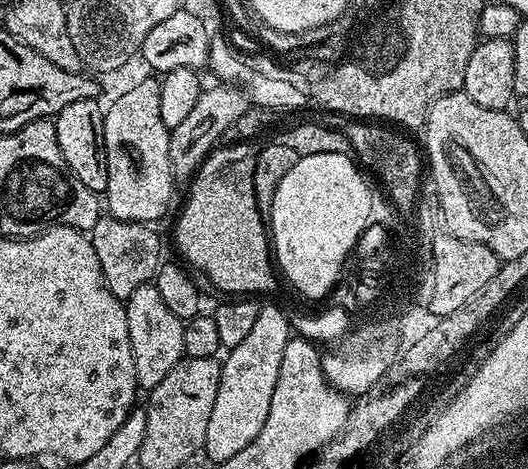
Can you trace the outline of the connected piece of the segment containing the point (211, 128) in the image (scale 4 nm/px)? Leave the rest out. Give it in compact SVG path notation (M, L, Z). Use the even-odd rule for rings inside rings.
M214 84L214 87L203 89L196 100L196 108L180 124L173 126L170 132L170 159L175 179L193 179L194 174L202 167L203 160L222 142L225 129L236 123L248 107L248 98L236 85Z

